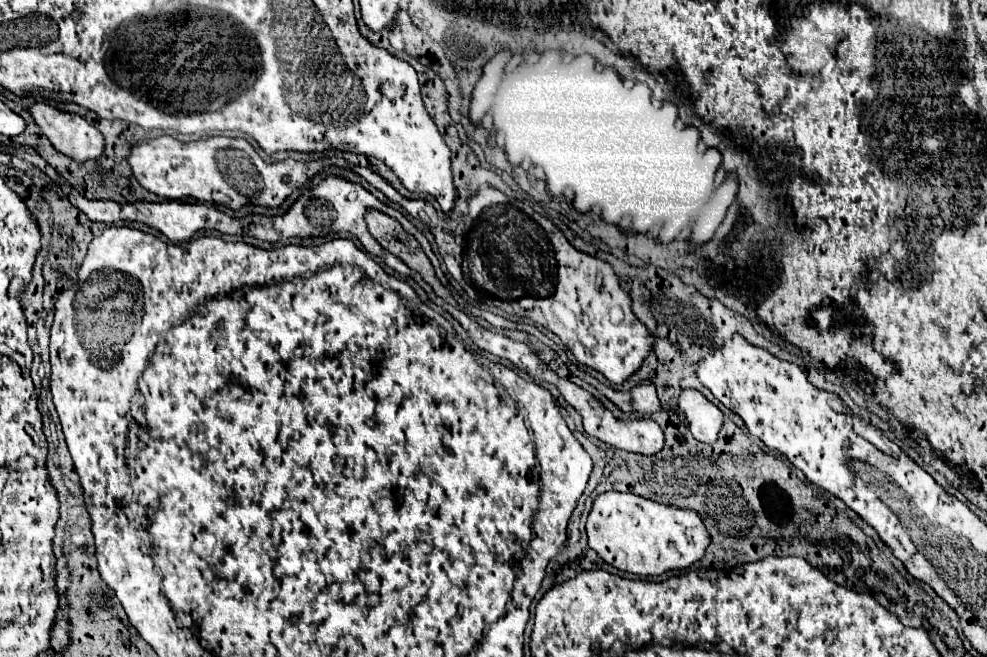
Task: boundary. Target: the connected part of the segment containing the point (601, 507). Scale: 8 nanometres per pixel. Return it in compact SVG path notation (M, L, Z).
M604 492L600 494L586 522L588 546L610 566L636 576L658 576L668 570L682 570L698 562L710 536L700 516L690 508L670 508L630 492Z

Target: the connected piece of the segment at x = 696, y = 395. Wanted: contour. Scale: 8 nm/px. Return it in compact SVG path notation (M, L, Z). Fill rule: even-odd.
M682 390L676 404L678 420L686 422L688 430L698 442L712 444L724 424L724 414L698 390Z

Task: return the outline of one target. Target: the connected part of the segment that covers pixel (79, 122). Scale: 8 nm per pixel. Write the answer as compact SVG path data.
M34 104L28 112L58 152L76 162L102 158L104 136L82 116L56 110L48 104Z

